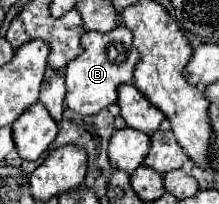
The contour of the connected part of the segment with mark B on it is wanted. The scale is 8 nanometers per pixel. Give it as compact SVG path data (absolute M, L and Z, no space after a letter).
M116 27L106 35L84 33L82 45L84 53L66 65L66 107L80 115L94 115L116 103L116 87L120 83L132 83L138 51L132 45L132 33L128 27Z

